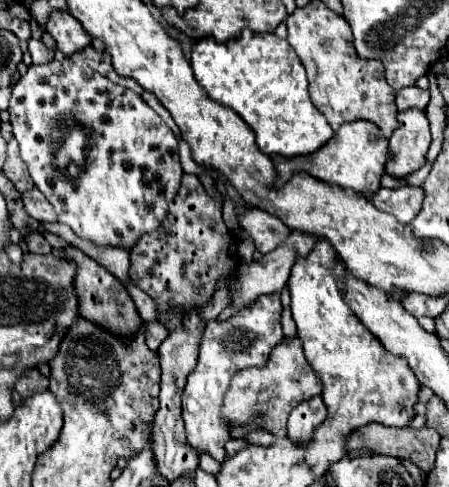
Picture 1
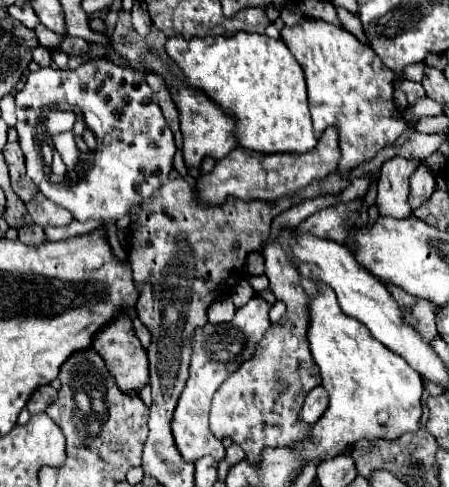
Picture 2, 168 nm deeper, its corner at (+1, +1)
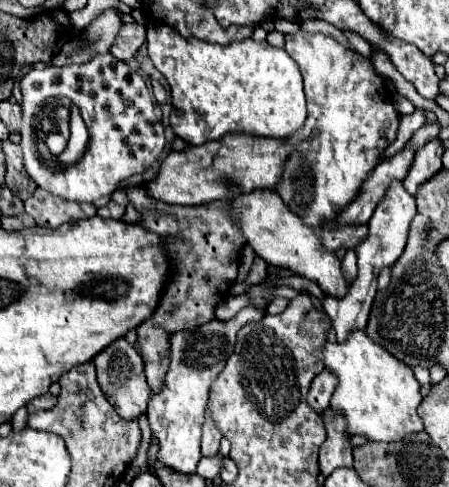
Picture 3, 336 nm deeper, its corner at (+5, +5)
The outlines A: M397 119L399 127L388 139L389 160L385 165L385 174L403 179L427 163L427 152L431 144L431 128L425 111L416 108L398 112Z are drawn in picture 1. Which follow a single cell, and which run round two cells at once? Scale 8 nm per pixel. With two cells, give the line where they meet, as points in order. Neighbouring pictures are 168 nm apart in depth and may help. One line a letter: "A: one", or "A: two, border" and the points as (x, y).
A: one

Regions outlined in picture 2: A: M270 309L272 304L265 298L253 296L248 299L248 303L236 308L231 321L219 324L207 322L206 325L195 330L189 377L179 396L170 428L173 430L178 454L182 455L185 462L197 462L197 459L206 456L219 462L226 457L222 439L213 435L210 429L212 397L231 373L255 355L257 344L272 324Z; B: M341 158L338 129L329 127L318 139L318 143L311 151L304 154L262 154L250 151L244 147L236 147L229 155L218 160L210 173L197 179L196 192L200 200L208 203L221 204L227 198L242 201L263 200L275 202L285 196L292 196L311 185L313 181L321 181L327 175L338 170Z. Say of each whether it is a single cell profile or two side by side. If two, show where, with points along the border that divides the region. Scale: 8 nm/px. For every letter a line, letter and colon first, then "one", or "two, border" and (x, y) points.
A: one
B: one

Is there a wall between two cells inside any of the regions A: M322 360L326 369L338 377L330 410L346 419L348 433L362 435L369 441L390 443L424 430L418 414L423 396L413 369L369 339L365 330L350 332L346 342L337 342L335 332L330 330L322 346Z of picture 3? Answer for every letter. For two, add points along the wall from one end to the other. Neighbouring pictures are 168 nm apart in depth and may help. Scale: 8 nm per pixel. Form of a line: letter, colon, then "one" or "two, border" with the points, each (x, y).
A: one

